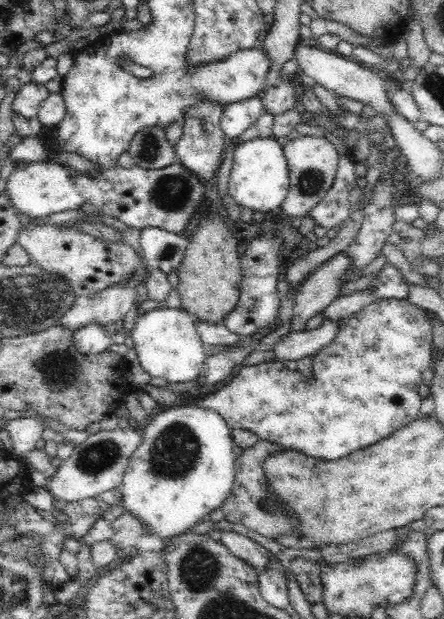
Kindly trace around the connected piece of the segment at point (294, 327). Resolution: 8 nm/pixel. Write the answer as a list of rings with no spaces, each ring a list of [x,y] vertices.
[[[345,252],[321,264],[305,281],[301,291],[297,292],[296,302],[292,309],[289,332],[300,332],[306,329],[306,323],[322,312],[333,300],[341,296],[340,278],[345,269],[351,265]]]

